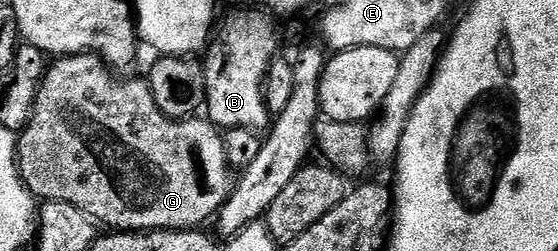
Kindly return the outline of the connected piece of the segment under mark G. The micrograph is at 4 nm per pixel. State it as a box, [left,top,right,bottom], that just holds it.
[17,54,232,232]

